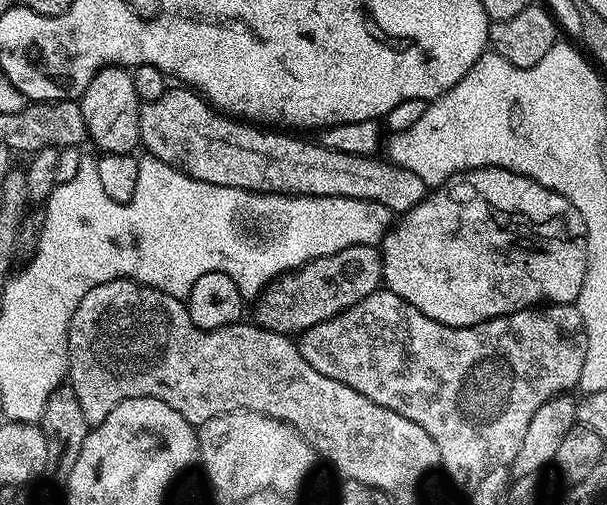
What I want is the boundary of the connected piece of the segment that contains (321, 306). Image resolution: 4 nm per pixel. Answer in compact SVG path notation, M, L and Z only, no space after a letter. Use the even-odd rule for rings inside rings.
M376 246L342 248L342 252L322 256L283 278L277 278L255 299L255 325L270 332L299 336L314 324L322 324L358 304L358 300L366 300L366 296L381 289L383 280L384 269Z

